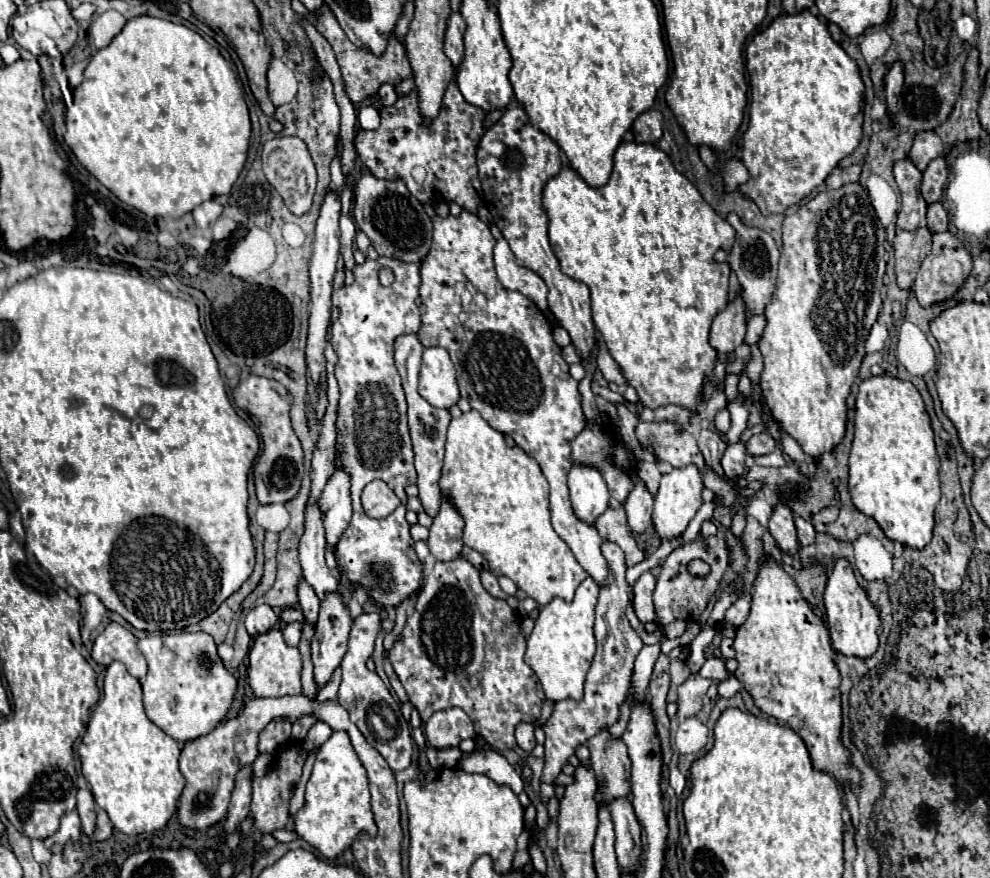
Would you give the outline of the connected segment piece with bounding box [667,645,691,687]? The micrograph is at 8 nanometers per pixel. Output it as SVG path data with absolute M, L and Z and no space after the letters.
M679 645L667 655L670 663L669 673L671 685L675 687L681 685L691 675L691 671L687 664L678 659L681 650L682 646Z

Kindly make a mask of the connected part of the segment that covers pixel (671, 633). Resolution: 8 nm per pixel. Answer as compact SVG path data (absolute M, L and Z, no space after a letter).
M676 620L670 624L668 624L666 627L664 627L664 631L666 633L666 637L668 639L674 639L676 637L679 637L683 634L683 632L686 629L686 621L684 620Z

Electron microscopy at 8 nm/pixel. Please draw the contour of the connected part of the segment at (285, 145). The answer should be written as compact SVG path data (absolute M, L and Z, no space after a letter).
M274 137L266 141L262 147L262 171L268 183L278 191L278 195L294 215L308 213L316 191L316 169L308 147L304 145L304 141L300 141L300 137Z

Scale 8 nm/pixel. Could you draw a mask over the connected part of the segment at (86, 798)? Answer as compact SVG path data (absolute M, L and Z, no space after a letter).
M80 789L78 791L78 813L82 819L82 831L92 837L94 833L94 823L96 823L96 811L94 811L94 797L90 789Z

